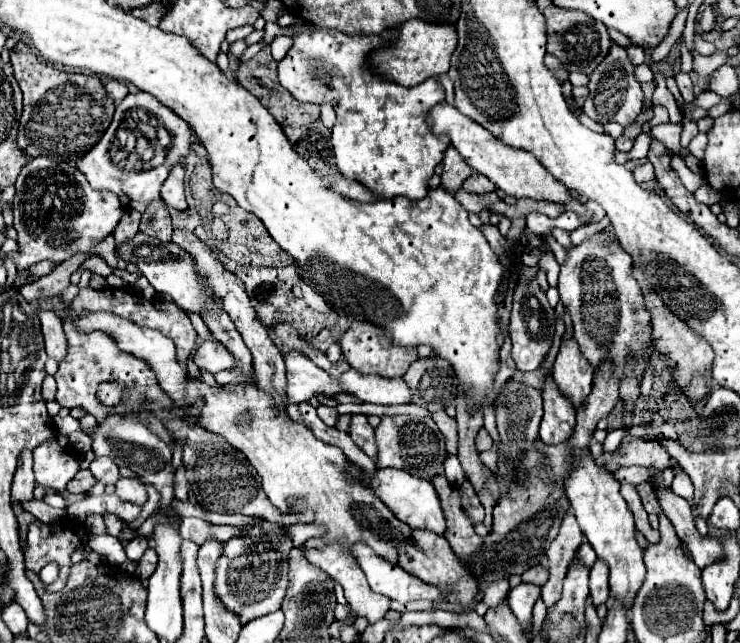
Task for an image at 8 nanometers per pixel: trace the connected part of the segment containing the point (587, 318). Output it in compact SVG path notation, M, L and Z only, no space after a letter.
M609 229L599 231L579 247L567 251L567 263L561 267L559 275L559 295L563 305L571 313L575 339L579 341L579 347L583 355L591 361L591 365L597 369L601 359L613 359L615 377L623 379L627 355L631 351L637 359L635 375L639 375L641 379L645 371L641 347L651 345L649 313L643 309L643 295L631 275L631 255L623 253L617 243L605 245L601 237L607 231Z

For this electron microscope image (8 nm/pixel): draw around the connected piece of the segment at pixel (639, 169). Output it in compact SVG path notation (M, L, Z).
M651 163L637 165L637 167L633 169L633 179L635 179L637 183L643 183L643 181L653 181L653 179L655 179L655 173L653 173Z

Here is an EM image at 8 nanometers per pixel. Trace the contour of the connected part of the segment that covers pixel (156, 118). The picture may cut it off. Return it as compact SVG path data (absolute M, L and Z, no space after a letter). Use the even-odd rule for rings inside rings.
M133 91L117 105L115 117L113 117L109 129L105 131L105 135L101 137L101 141L87 155L83 155L75 165L87 177L87 181L93 189L111 191L119 197L123 207L143 213L147 209L147 203L161 197L159 189L161 189L163 181L167 179L171 167L175 163L181 163L187 159L191 137L193 137L193 131L189 129L189 125L179 115L175 115L169 107L161 105L153 95L147 95L145 91ZM159 127L167 129L167 133L171 137L171 145L163 153L163 159L153 157L149 161L151 165L159 163L159 167L141 167L145 163L141 163L137 155L131 155L131 151L143 153L137 147L139 139L147 139L149 147L157 145L157 129Z

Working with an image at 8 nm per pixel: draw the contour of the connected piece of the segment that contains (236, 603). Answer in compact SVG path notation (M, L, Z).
M259 521L245 527L239 535L223 543L223 553L215 563L215 595L225 609L239 617L245 625L255 617L281 609L283 597L289 587L289 551L293 541L287 537L285 527L279 523Z

